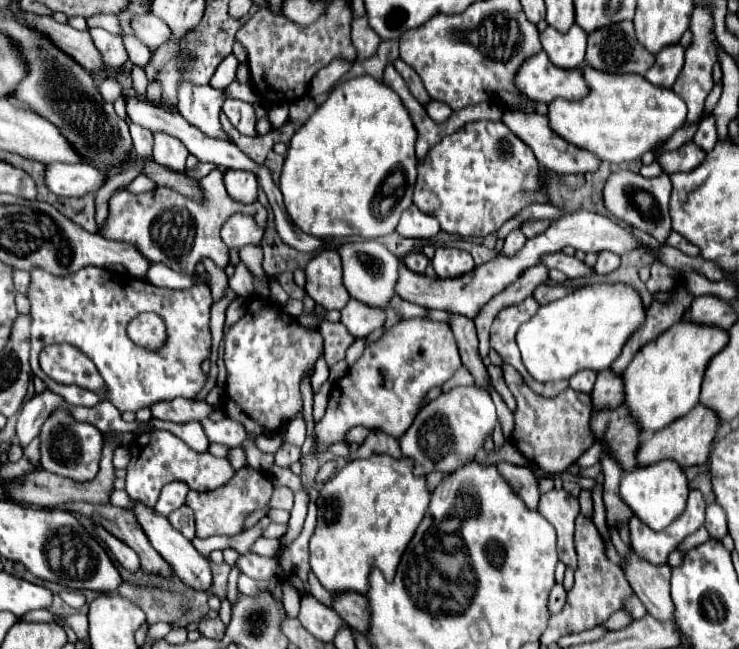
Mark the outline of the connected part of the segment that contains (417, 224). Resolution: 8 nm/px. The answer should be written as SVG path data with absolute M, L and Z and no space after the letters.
M412 205L410 209L406 209L402 213L402 219L396 227L396 231L402 235L402 237L412 237L412 239L432 239L438 231L440 231L440 225L438 221L420 211L416 205Z

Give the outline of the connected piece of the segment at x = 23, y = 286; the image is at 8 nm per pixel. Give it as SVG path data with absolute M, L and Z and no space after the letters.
M14 271L14 283L16 283L16 289L18 289L20 293L28 293L30 273L26 273L26 271Z

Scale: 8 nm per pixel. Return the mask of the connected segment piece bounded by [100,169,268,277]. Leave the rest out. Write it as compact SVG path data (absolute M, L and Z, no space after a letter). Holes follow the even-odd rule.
M218 169L202 177L200 183L206 193L204 205L198 205L188 197L166 187L156 187L154 191L138 193L138 195L132 195L126 189L116 191L108 201L108 217L102 223L100 235L106 239L136 245L142 257L148 257L150 263L162 263L172 271L178 271L188 277L194 275L194 265L202 257L212 259L216 267L224 269L228 265L228 249L220 237L220 229L224 221L228 221L232 213L248 213L250 217L254 217L256 225L266 229L268 213L258 201L254 201L252 205L242 205L232 201L224 187L224 175ZM186 255L188 255L188 263L186 263Z

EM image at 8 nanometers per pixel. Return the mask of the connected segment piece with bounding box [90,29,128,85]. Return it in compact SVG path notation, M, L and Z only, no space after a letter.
M90 29L90 35L92 35L96 49L100 49L100 55L104 61L104 69L100 69L100 73L90 73L92 79L96 81L96 85L100 85L106 79L108 71L112 71L128 61L128 53L118 35L112 35L104 29Z

